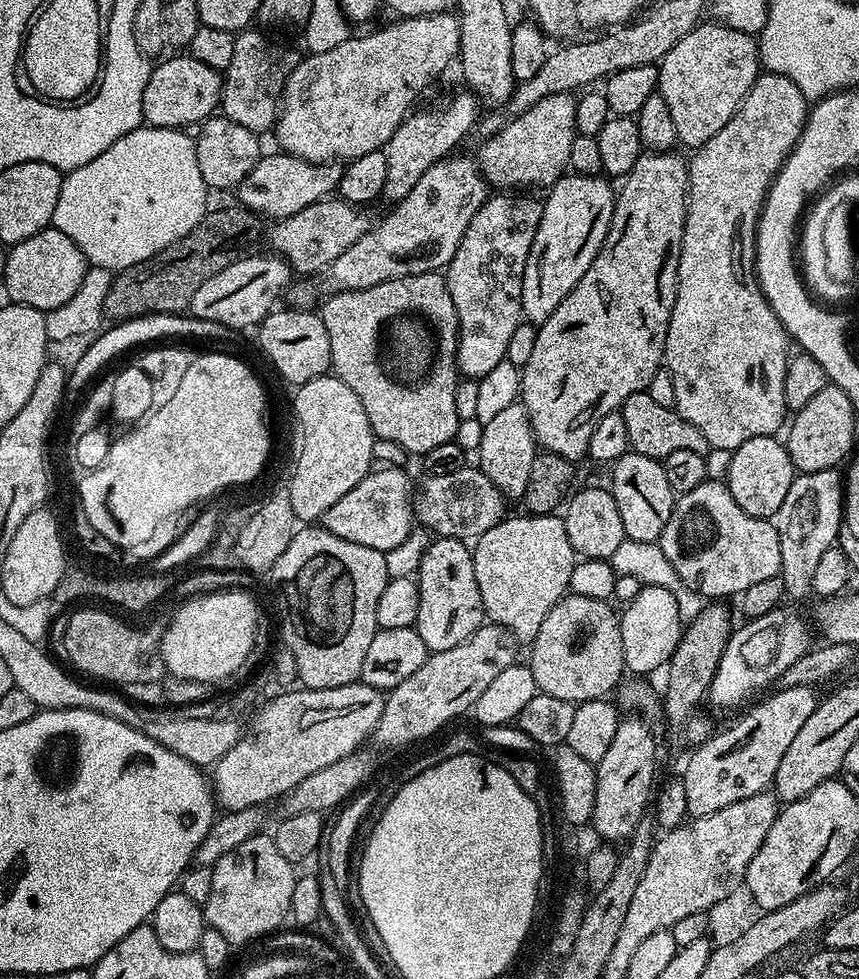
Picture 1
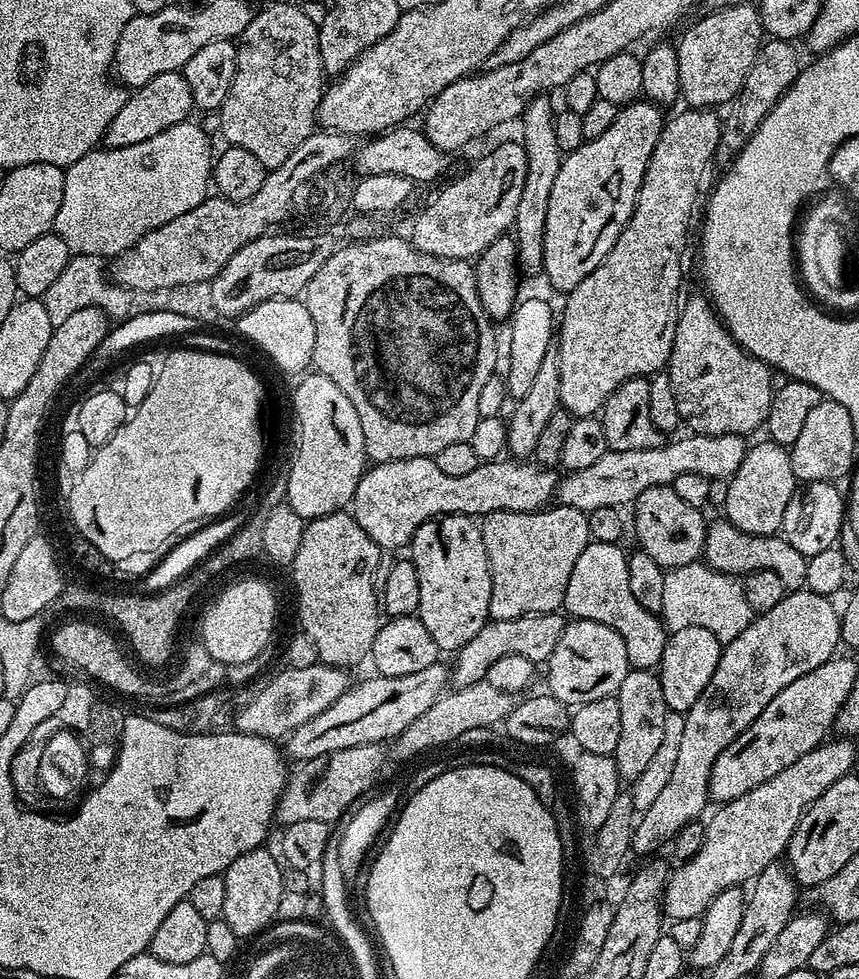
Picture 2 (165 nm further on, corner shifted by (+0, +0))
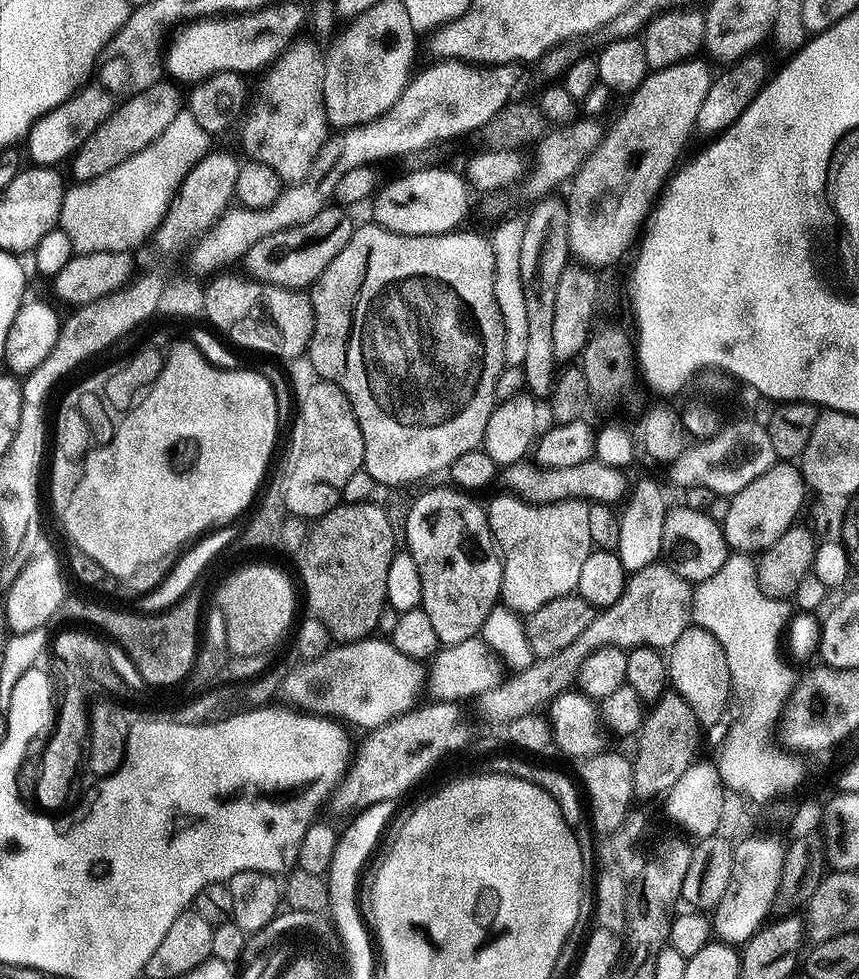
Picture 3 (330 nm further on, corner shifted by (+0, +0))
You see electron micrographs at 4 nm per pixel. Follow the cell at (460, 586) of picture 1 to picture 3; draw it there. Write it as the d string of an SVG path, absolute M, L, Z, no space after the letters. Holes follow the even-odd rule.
M455 487L428 488L408 508L402 540L422 574L422 606L441 645L477 639L486 614L497 607L504 581L504 561L488 525L483 503Z

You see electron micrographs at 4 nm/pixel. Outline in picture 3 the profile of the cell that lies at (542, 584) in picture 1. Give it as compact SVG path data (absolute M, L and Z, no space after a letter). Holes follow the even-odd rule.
M511 494L503 495L494 497L492 501L487 501L486 504L488 525L492 531L492 537L496 539L496 547L499 551L500 558L504 561L504 581L500 587L500 595L503 603L511 608L513 612L527 614L538 610L542 606L546 606L550 602L554 602L554 598L573 595L578 586L578 578L582 571L582 565L586 563L586 558L594 550L589 533L589 515L587 513L589 505L582 500L559 500L557 504L528 504L525 500L520 499L519 496Z

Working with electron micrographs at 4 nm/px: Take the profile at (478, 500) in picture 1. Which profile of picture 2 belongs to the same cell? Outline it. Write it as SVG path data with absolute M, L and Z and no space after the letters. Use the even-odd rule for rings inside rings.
M722 434L721 436L687 435L681 440L672 441L671 439L663 447L654 450L622 450L621 452L609 450L606 454L602 454L602 458L598 458L598 462L586 466L586 470L568 472L565 475L565 480L563 477L557 483L555 503L557 505L565 504L574 510L582 510L589 514L603 507L619 509L623 506L622 504L631 505L638 498L638 494L642 494L642 490L663 484L671 485L672 480L678 478L678 474L702 474L707 476L709 480L731 478L738 470L738 466L742 466L742 460L746 458L750 447L749 441L745 437L734 434Z

